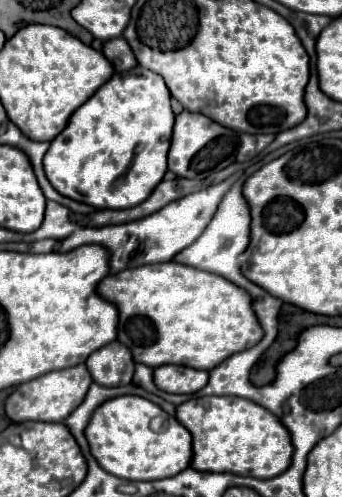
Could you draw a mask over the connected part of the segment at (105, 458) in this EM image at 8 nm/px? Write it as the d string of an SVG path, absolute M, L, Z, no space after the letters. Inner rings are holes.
M122 395L102 403L86 427L86 439L102 469L128 481L156 481L174 477L176 473L188 469L192 461L190 431L176 417L138 395ZM154 417L162 419L160 431L150 429L150 421Z

